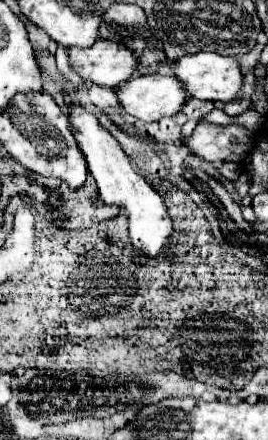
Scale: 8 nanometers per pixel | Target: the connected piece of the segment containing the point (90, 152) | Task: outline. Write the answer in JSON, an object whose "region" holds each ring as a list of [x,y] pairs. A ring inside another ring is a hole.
{"region":[[[73,101],[69,107],[71,107],[71,113],[69,113],[71,131],[79,143],[79,149],[83,151],[83,155],[87,159],[91,175],[95,177],[95,181],[99,185],[101,199],[107,205],[119,205],[129,213],[129,237],[131,237],[133,247],[139,253],[157,257],[163,251],[169,235],[173,233],[173,223],[167,215],[167,207],[165,207],[161,195],[145,181],[143,175],[139,175],[133,169],[131,159],[125,155],[125,151],[115,141],[115,137],[111,137],[111,133],[99,125],[99,121],[93,113],[85,111],[77,101]]]}

